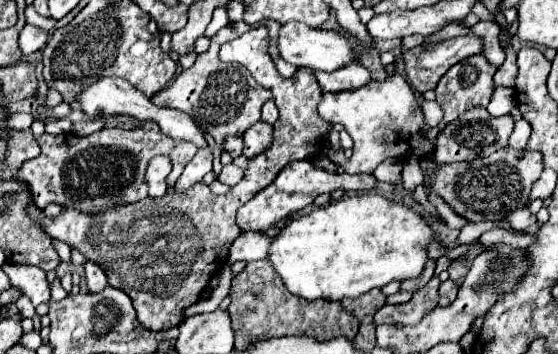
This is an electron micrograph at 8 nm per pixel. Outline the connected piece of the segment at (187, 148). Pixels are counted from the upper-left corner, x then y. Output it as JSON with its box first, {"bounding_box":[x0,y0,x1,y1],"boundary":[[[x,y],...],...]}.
{"bounding_box":[19,122,197,214],"boundary":[[[145,122],[139,128],[103,128],[91,136],[77,134],[41,134],[37,138],[41,154],[25,162],[19,170],[19,178],[27,182],[33,192],[33,200],[39,208],[55,202],[63,208],[87,210],[89,214],[111,210],[119,202],[139,202],[147,196],[145,170],[149,160],[155,154],[171,154],[173,172],[167,178],[167,184],[179,180],[185,164],[195,156],[197,146],[193,142],[183,142],[169,138],[159,130],[157,122]]]}

